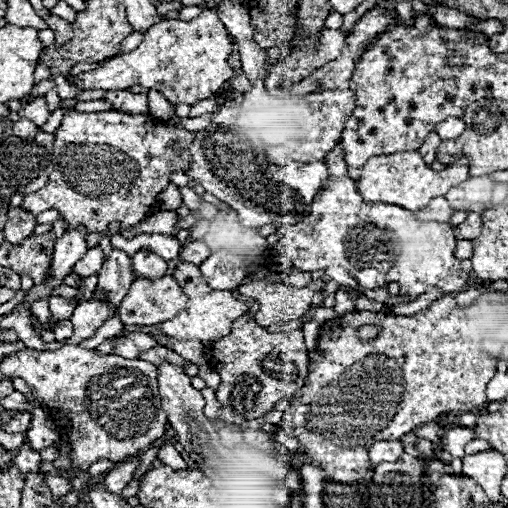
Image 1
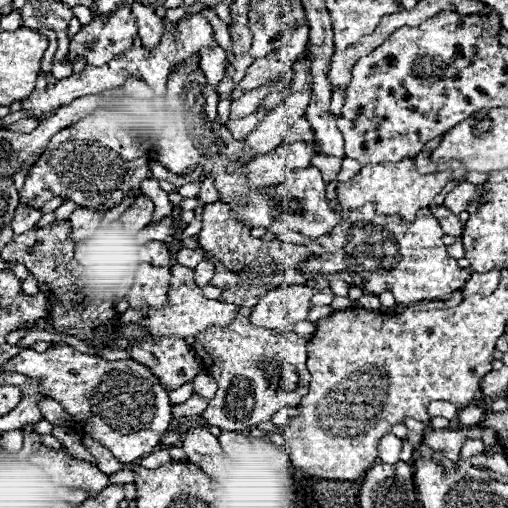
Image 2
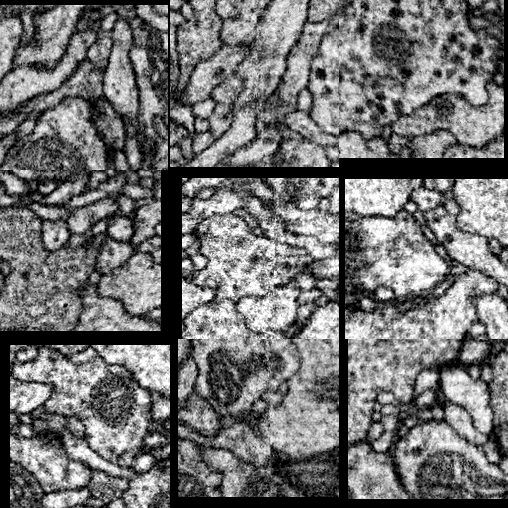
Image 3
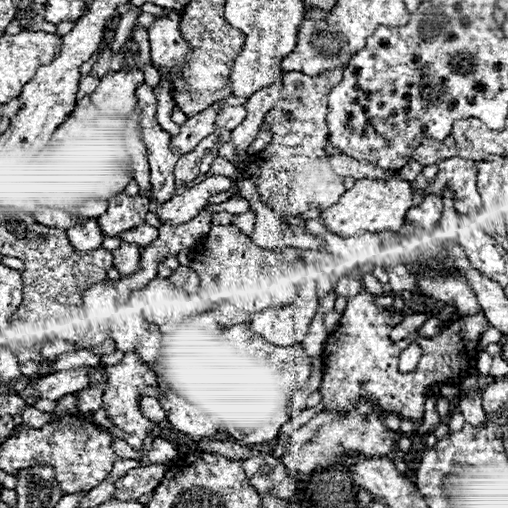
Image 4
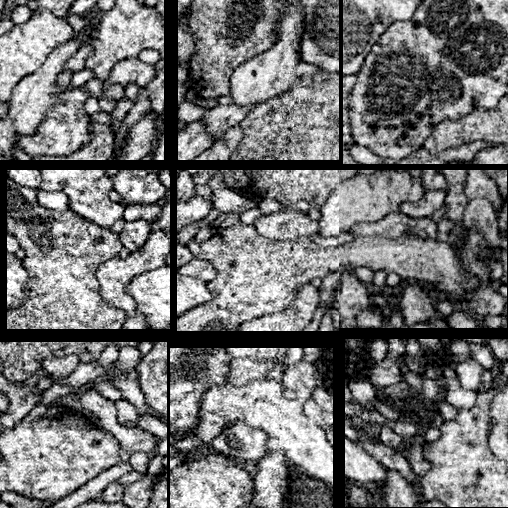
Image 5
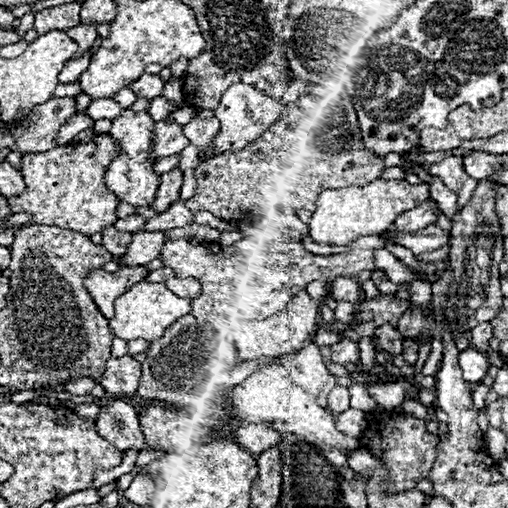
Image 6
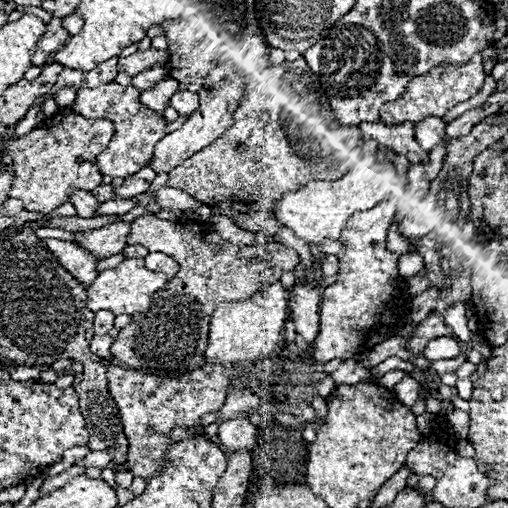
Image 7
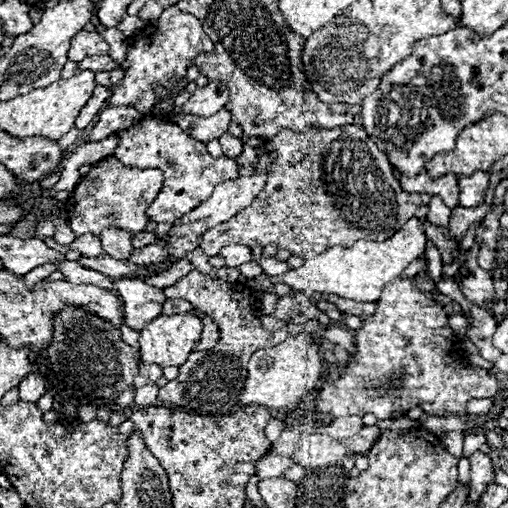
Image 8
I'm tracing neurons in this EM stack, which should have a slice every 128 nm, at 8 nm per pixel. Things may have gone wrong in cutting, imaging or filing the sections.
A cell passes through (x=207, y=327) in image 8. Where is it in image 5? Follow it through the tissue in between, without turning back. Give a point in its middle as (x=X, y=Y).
(x=198, y=269)

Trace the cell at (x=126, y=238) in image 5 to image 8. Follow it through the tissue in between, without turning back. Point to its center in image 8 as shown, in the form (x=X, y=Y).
(x=116, y=244)

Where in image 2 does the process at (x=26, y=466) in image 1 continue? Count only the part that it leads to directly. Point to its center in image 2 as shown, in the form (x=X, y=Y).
(x=32, y=440)

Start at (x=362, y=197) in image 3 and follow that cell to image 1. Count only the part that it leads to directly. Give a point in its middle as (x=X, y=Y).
(x=402, y=179)

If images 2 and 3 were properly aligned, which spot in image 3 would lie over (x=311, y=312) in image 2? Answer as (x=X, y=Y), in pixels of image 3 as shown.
(x=297, y=308)

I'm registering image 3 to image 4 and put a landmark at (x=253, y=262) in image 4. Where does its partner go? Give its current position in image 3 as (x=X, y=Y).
(x=250, y=253)

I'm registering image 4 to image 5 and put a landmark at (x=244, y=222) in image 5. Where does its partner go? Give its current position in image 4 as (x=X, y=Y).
(x=229, y=233)

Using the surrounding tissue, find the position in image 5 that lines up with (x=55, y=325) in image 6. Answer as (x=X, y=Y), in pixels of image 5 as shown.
(x=64, y=308)

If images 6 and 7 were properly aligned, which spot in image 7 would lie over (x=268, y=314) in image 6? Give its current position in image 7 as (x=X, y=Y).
(x=245, y=302)

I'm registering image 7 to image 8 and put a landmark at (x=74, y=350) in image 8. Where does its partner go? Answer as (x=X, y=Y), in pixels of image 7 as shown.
(x=25, y=302)

